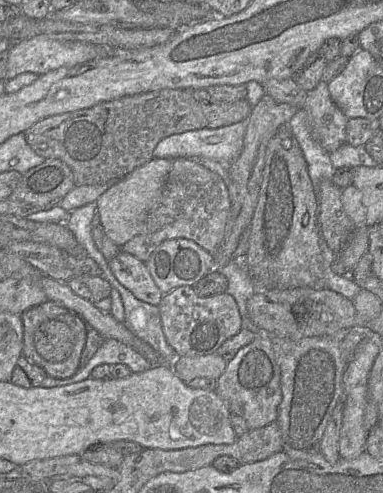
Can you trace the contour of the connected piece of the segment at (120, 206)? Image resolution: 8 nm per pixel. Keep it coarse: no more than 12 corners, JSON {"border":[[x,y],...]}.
{"border":[[150,160],[96,201],[119,247],[159,205],[173,161]]}

